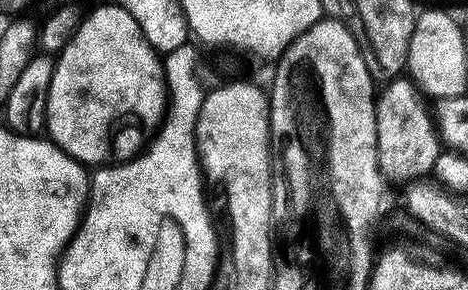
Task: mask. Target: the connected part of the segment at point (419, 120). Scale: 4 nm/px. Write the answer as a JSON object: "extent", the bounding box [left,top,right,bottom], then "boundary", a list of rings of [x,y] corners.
{"extent":[375,76,441,184],"boundary":[[[400,76],[384,85],[375,103],[379,171],[388,183],[410,184],[435,169],[441,143],[430,113],[423,111],[424,99],[410,77]]]}

